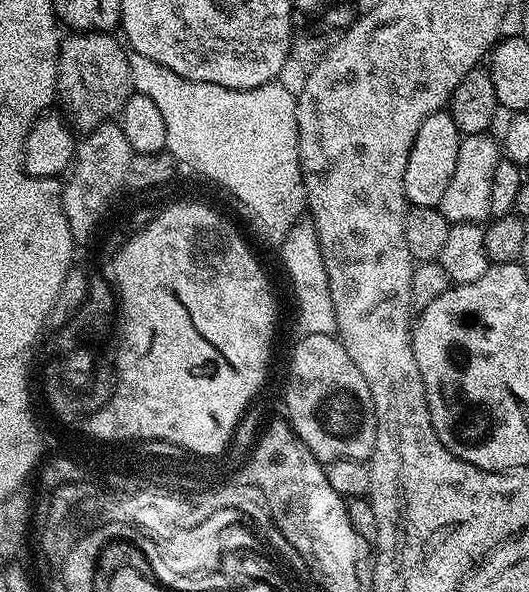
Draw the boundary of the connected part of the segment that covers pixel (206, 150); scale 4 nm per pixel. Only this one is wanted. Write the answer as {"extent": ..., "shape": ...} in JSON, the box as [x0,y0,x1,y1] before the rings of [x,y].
{"extent":[127,50,306,243],"shape":[[[127,50],[134,92],[152,99],[165,122],[166,152],[185,167],[225,187],[262,222],[268,235],[281,243],[306,212],[300,169],[297,97],[278,81],[251,89],[197,83]]]}

